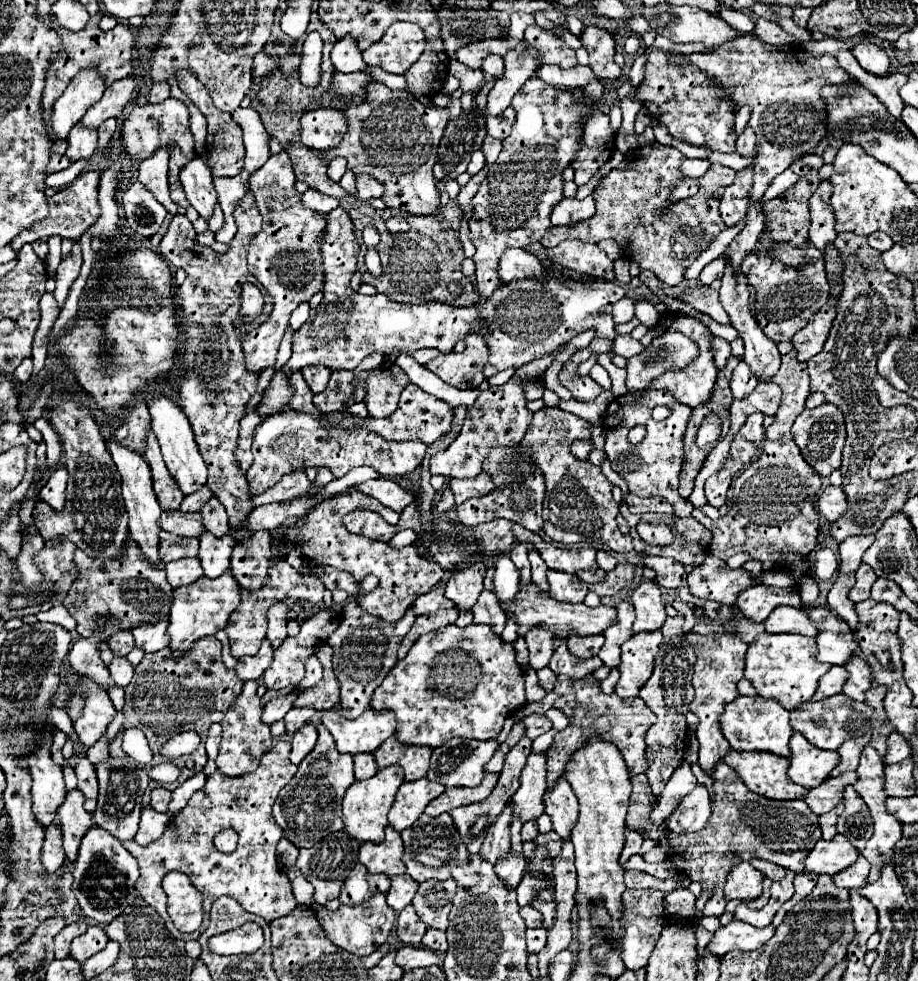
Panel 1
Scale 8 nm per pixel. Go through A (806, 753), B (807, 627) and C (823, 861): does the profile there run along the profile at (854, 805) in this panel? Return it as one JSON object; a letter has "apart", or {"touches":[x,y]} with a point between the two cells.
{"A":"apart","B":"apart","C":{"touches":[849,842]}}

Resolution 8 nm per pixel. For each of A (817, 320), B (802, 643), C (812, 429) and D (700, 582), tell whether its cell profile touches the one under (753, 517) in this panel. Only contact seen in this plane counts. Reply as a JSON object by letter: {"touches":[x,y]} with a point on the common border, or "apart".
{"A":{"touches":[796,356]},"B":"apart","C":{"touches":[800,449]},"D":{"touches":[717,556]}}

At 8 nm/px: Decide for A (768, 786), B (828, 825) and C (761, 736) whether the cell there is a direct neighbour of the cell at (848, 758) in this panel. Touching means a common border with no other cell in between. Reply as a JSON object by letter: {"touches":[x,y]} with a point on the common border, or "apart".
{"A":"apart","B":"apart","C":"apart"}

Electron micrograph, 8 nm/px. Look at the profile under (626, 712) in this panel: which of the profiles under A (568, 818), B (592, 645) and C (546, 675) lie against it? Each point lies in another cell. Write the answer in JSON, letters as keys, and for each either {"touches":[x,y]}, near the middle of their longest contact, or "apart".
{"A":{"touches":[556,781]},"B":"apart","C":{"touches":[553,686]}}

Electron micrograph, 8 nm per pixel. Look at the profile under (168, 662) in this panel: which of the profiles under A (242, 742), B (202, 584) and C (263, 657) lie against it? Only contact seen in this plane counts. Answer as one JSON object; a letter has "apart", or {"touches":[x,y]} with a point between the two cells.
{"A":{"touches":[233,702]},"B":{"touches":[190,647]},"C":{"touches":[238,675]}}

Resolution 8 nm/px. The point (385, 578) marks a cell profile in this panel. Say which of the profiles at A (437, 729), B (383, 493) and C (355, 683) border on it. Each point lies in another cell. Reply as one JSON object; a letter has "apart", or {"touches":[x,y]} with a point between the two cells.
{"A":"apart","B":{"touches":[376,500]},"C":{"touches":[378,617]}}

